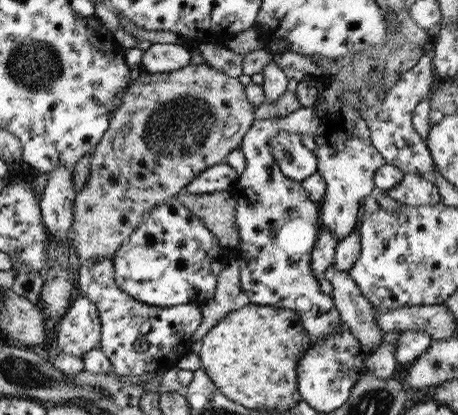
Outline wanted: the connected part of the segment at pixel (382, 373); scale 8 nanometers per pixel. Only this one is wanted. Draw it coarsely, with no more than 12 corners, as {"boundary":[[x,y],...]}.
{"boundary":[[400,331],[384,334],[366,361],[366,374],[387,379],[397,364],[394,343]]}

